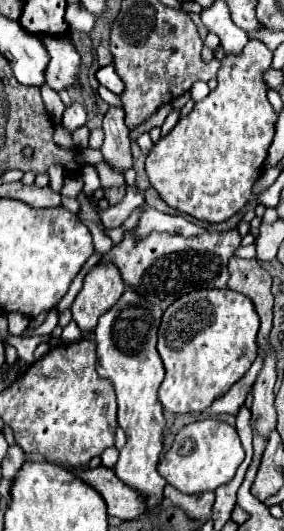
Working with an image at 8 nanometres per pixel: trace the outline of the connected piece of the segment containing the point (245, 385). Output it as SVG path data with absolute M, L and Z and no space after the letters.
M255 359L255 363L249 367L249 371L243 375L241 381L237 381L223 397L219 397L211 407L209 413L229 413L229 415L237 415L239 407L245 403L247 393L251 391L251 385L255 381L255 373L259 373L259 359Z

